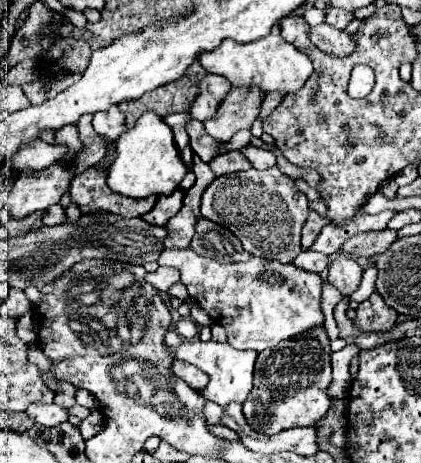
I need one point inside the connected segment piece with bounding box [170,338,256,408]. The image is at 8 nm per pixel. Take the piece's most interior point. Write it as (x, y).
(230, 370)

